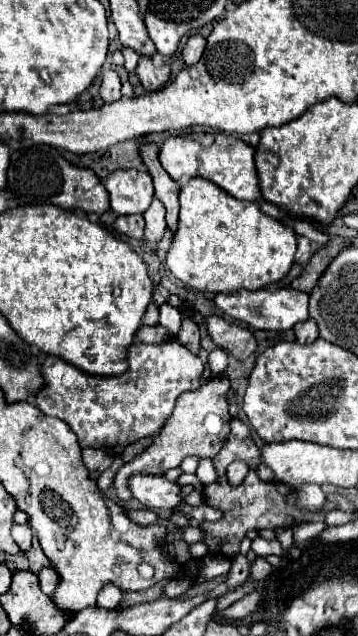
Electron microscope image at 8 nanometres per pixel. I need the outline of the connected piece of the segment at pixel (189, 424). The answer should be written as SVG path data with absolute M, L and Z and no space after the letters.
M225 374L211 376L203 386L199 386L193 392L185 392L177 398L175 410L171 414L171 420L167 420L165 428L157 438L153 438L153 444L139 454L135 460L127 462L119 468L113 484L117 490L117 498L121 502L131 500L131 492L127 488L127 478L133 474L163 474L169 468L177 468L183 458L187 456L201 456L201 458L215 458L219 450L223 448L225 438L229 436L229 410L227 410L227 394L231 390L231 382Z

